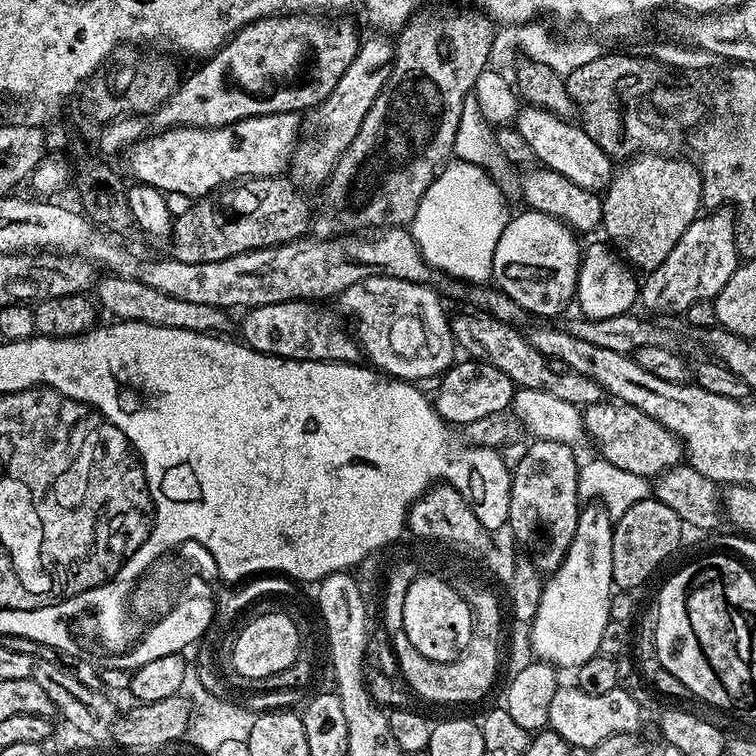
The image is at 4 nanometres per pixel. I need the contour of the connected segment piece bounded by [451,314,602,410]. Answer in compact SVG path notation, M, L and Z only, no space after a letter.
M476 314L480 316L460 316L451 321L452 338L456 342L457 349L461 353L467 354L471 359L490 362L490 366L498 366L502 374L506 374L516 383L517 388L529 388L530 390L546 390L546 394L554 394L554 398L562 398L562 402L575 404L577 408L583 410L592 404L599 404L602 400L602 389L598 382L586 378L577 372L567 372L566 374L554 374L548 365L549 358L538 354L534 346L530 346L527 335L521 329L512 327L511 324L504 324L501 320L487 314Z

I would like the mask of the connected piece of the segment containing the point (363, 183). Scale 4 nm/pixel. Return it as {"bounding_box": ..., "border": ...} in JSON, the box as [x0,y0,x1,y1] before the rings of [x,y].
{"bounding_box":[310,6,498,240],"border":[[[428,6],[414,13],[410,19],[408,19],[408,23],[400,29],[394,40],[396,45],[396,56],[392,60],[392,69],[386,78],[386,82],[382,86],[382,90],[378,94],[378,98],[374,98],[374,106],[370,106],[366,118],[362,118],[362,126],[358,130],[354,142],[350,142],[350,146],[344,151],[342,158],[334,166],[331,176],[324,181],[322,187],[319,189],[319,192],[321,191],[320,205],[318,205],[317,208],[315,205],[314,211],[310,216],[310,232],[315,239],[333,240],[336,236],[364,234],[369,230],[402,228],[411,225],[414,214],[418,210],[418,204],[422,202],[422,194],[426,194],[426,190],[432,185],[436,175],[453,159],[455,135],[458,134],[459,120],[463,117],[463,102],[466,99],[466,94],[473,92],[478,76],[489,67],[491,46],[498,33],[497,29],[494,27],[492,17],[485,16],[484,13],[479,10],[473,10],[471,7],[469,8],[470,9],[464,8],[459,12],[456,8],[431,8],[431,6]]]}

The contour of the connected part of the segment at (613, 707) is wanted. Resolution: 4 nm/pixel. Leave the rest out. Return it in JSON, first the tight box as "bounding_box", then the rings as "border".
{"bounding_box":[548,686,640,749],"border":[[[575,686],[557,687],[554,698],[550,701],[550,718],[548,728],[557,732],[572,748],[596,749],[602,738],[610,734],[636,734],[640,729],[640,704],[624,689],[618,686],[610,690],[608,696],[586,694],[586,690]]]}

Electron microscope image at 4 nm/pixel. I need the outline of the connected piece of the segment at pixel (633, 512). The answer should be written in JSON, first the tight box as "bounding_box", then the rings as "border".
{"bounding_box":[612,498,682,590],"border":[[[654,498],[636,501],[619,519],[612,529],[612,583],[620,590],[636,590],[639,584],[644,584],[656,572],[656,567],[680,544],[680,528],[682,521],[670,506],[662,506]]]}

